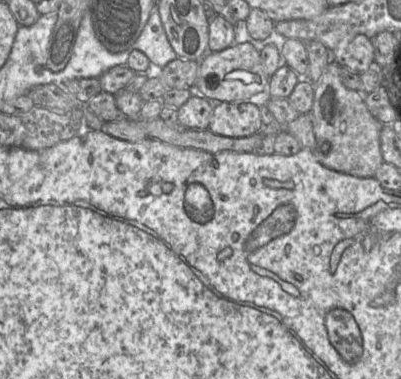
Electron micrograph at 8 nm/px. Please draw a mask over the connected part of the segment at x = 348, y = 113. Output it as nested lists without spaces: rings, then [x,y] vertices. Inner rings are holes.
[[[331,61],[320,81],[314,84],[315,95],[311,112],[316,148],[312,152],[318,162],[328,169],[360,178],[375,177],[377,169],[384,162],[380,142],[384,124],[371,114],[363,93],[345,87],[340,78],[340,68],[338,63]],[[322,143],[331,145],[328,153],[318,149]]]

